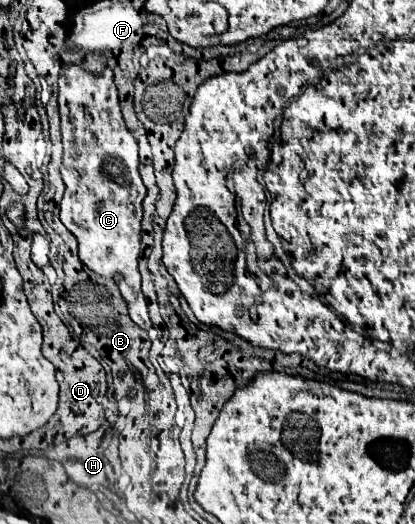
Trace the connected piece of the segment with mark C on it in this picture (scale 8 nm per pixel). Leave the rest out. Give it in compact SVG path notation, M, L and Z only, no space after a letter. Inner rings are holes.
M68 66L58 80L58 104L62 120L62 144L64 144L64 162L62 162L62 180L66 192L60 202L60 220L76 236L80 260L96 274L110 276L116 280L126 304L130 318L144 330L152 328L148 316L148 302L140 292L140 220L142 220L142 200L146 196L146 186L138 174L138 144L128 132L118 104L116 86L112 82L112 70L106 68L104 74L96 76L78 66Z

